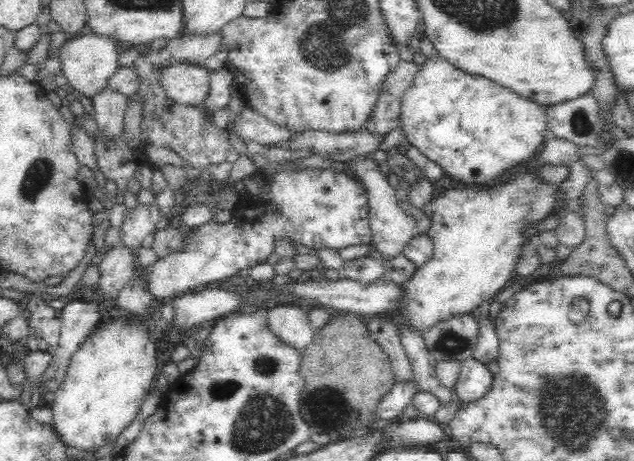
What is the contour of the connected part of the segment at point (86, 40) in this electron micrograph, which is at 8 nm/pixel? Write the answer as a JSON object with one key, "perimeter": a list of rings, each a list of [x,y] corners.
{"perimeter":[[[93,32],[73,40],[67,39],[59,49],[63,77],[68,80],[71,88],[91,98],[108,85],[108,80],[120,68],[119,57],[125,48],[127,49],[127,46],[124,46],[116,37]]]}

